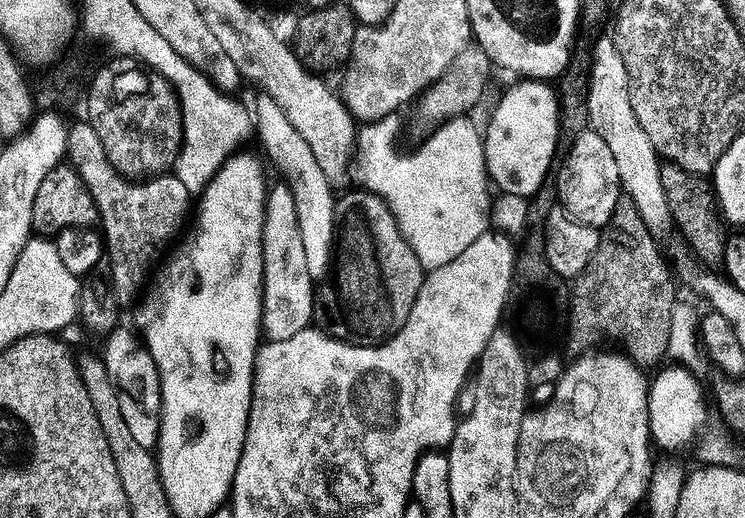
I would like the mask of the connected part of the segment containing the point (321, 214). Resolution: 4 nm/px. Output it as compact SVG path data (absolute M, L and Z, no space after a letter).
M262 98L254 108L254 118L258 120L258 134L266 152L267 161L274 164L287 181L293 192L298 210L298 221L307 255L307 267L316 284L331 277L334 266L338 220L336 224L336 200L330 184L331 177L324 165L314 154L309 143L299 131L299 127L290 122L287 112L270 98Z

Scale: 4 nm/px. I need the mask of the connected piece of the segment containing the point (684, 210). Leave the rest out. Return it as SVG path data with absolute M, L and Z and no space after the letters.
M665 163L660 169L662 190L666 190L668 199L668 214L671 223L676 224L678 231L684 235L686 243L692 247L692 252L705 264L705 269L716 270L723 265L724 251L728 245L726 224L722 219L713 189L707 179L691 176L688 172L673 164Z

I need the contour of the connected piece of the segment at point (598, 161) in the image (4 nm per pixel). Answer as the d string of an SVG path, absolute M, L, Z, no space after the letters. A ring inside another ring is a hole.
M585 130L572 144L564 165L560 168L560 204L568 218L582 226L605 229L614 218L614 206L618 206L622 195L618 162L606 146L603 138L591 130Z

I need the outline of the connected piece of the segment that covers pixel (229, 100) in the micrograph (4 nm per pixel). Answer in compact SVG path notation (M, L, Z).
M203 72L199 76L172 76L169 84L179 97L183 117L183 148L176 158L174 175L186 190L200 194L247 138L250 112L236 98L221 92Z

